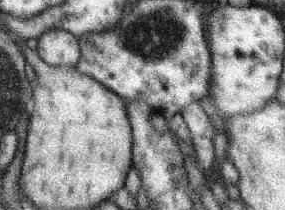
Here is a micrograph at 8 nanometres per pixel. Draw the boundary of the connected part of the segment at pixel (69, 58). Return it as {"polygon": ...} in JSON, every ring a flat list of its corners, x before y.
{"polygon":[[59,28,42,34,37,41,35,51,48,66,75,66,81,55,77,38]]}

